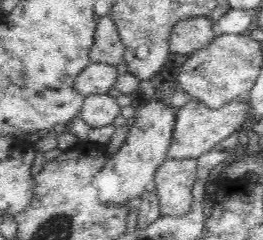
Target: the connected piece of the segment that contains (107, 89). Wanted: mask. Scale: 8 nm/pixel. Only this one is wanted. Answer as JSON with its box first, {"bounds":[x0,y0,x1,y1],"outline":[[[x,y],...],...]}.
{"bounds":[75,63,118,96],"outline":[[[91,63],[77,77],[75,90],[82,96],[114,93],[118,79],[116,67],[104,63]]]}

